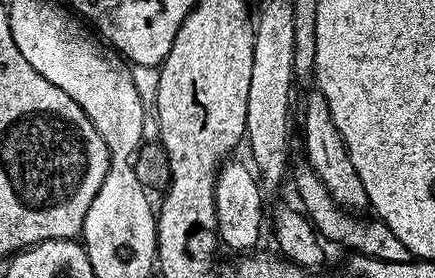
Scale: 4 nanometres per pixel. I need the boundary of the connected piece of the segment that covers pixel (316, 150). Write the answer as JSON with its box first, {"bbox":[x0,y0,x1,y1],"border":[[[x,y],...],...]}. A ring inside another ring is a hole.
{"bbox":[301,89,370,213],"border":[[[313,89],[308,92],[305,99],[305,117],[301,123],[304,127],[305,157],[307,165],[312,168],[319,181],[331,193],[331,197],[339,206],[344,207],[350,213],[365,213],[370,210],[367,189],[363,189],[363,181],[359,181],[359,173],[355,173],[355,164],[347,153],[347,145],[335,129],[335,121],[331,117],[331,109],[327,105],[327,97],[323,93]]]}

